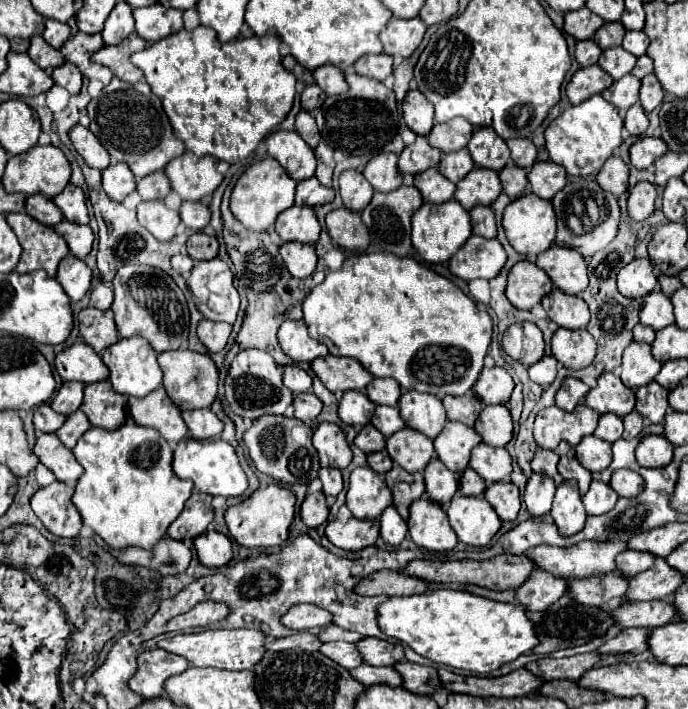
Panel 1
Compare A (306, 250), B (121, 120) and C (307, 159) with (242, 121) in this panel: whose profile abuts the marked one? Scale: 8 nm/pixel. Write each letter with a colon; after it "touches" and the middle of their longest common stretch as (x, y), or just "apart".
A: apart
B: touches (165, 114)
C: touches (271, 132)

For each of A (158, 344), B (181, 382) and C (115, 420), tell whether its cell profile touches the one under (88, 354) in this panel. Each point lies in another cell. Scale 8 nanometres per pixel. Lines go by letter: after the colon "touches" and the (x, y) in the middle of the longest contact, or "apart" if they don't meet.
A: apart
B: apart
C: touches (96, 381)

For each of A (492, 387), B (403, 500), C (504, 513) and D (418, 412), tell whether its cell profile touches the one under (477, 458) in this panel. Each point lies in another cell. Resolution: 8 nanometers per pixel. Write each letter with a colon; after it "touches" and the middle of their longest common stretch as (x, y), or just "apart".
A: apart
B: apart
C: touches (497, 481)
D: apart

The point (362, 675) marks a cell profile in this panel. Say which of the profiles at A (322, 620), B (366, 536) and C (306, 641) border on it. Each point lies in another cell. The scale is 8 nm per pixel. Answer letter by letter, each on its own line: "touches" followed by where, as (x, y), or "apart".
A: apart
B: apart
C: apart

